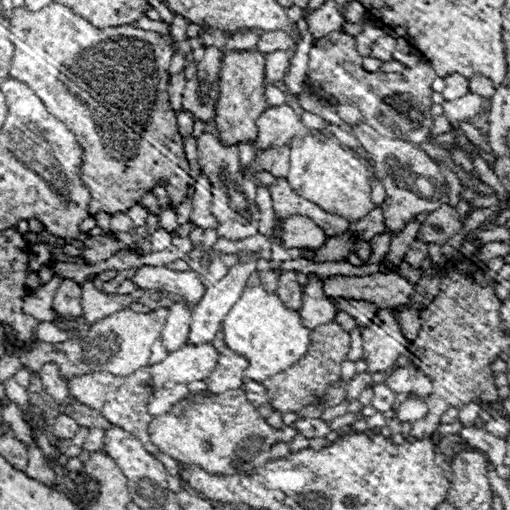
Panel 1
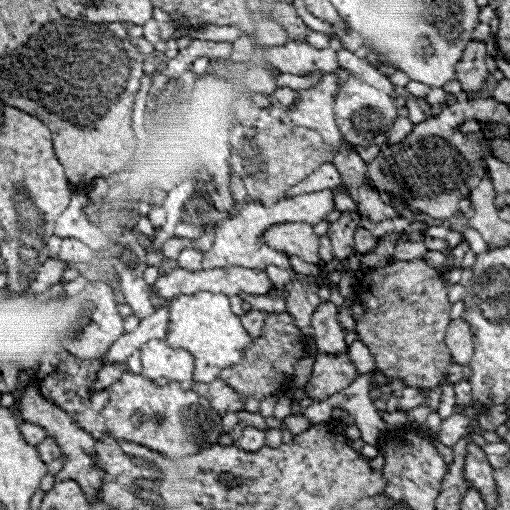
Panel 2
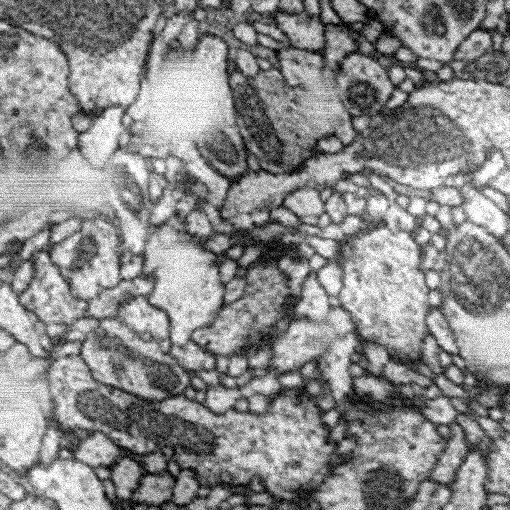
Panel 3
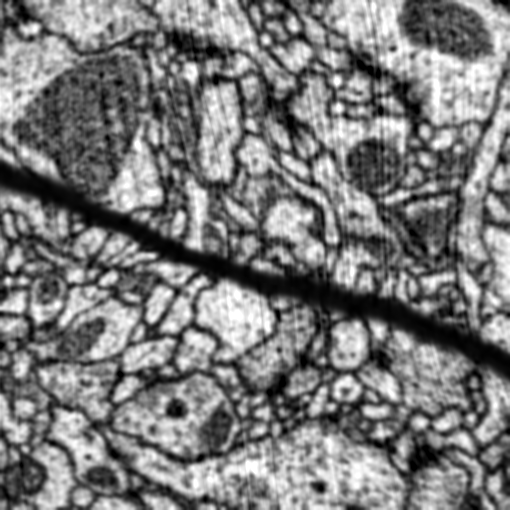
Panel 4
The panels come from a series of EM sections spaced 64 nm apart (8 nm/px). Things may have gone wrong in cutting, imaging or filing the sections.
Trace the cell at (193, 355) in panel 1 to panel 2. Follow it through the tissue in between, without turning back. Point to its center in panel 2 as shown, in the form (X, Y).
(110, 374)

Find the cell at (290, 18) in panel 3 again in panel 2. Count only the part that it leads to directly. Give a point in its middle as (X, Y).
(293, 59)

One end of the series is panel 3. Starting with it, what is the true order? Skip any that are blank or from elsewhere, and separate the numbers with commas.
3, 2, 4, 1

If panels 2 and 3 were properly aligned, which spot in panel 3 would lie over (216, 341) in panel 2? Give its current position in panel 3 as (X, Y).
(196, 304)

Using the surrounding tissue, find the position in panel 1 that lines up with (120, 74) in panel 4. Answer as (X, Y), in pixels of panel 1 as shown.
(142, 49)

